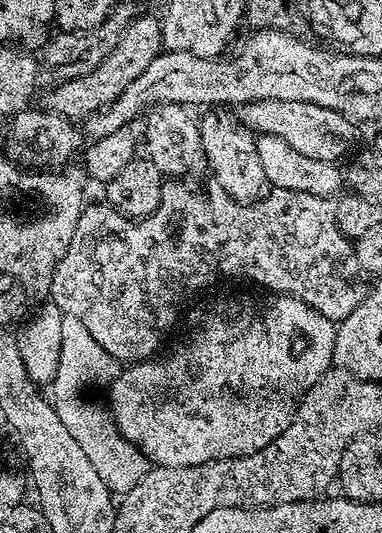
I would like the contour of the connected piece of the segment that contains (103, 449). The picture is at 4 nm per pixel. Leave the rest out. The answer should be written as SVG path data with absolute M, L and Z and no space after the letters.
M63 316L60 332L64 339L64 343L60 347L60 367L48 389L56 415L60 415L60 423L64 423L64 427L71 433L72 439L76 439L76 443L80 443L85 457L92 462L96 475L100 475L100 479L104 479L111 494L121 495L132 491L132 487L136 487L136 483L140 483L140 479L144 479L144 475L152 468L151 462L147 461L146 456L131 441L124 439L124 435L120 435L113 417L110 416L109 408L103 402L102 405L98 402L98 392L101 389L102 392L109 390L110 384L118 376L119 362L115 361L112 355L108 355L108 351L104 351L104 347L100 347L100 343L96 343L96 339L92 339L88 327L84 327L84 323L80 323L80 319Z

